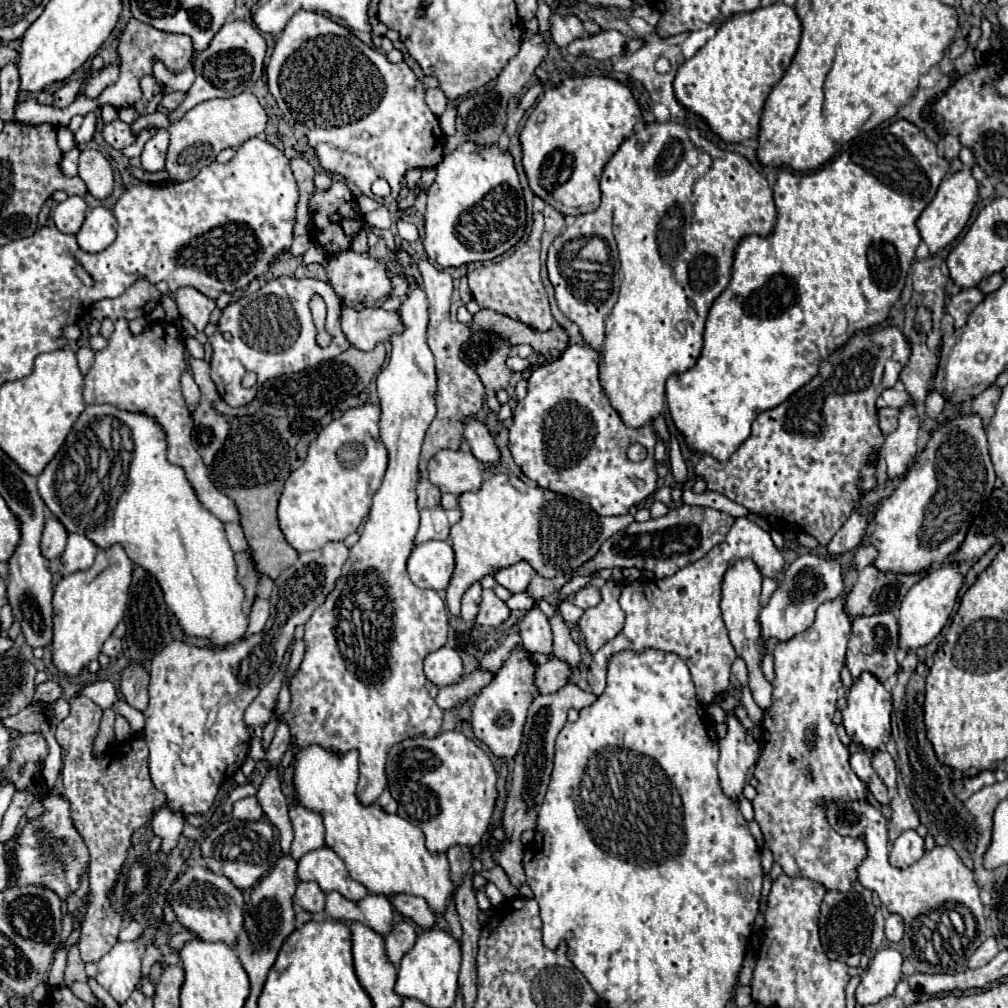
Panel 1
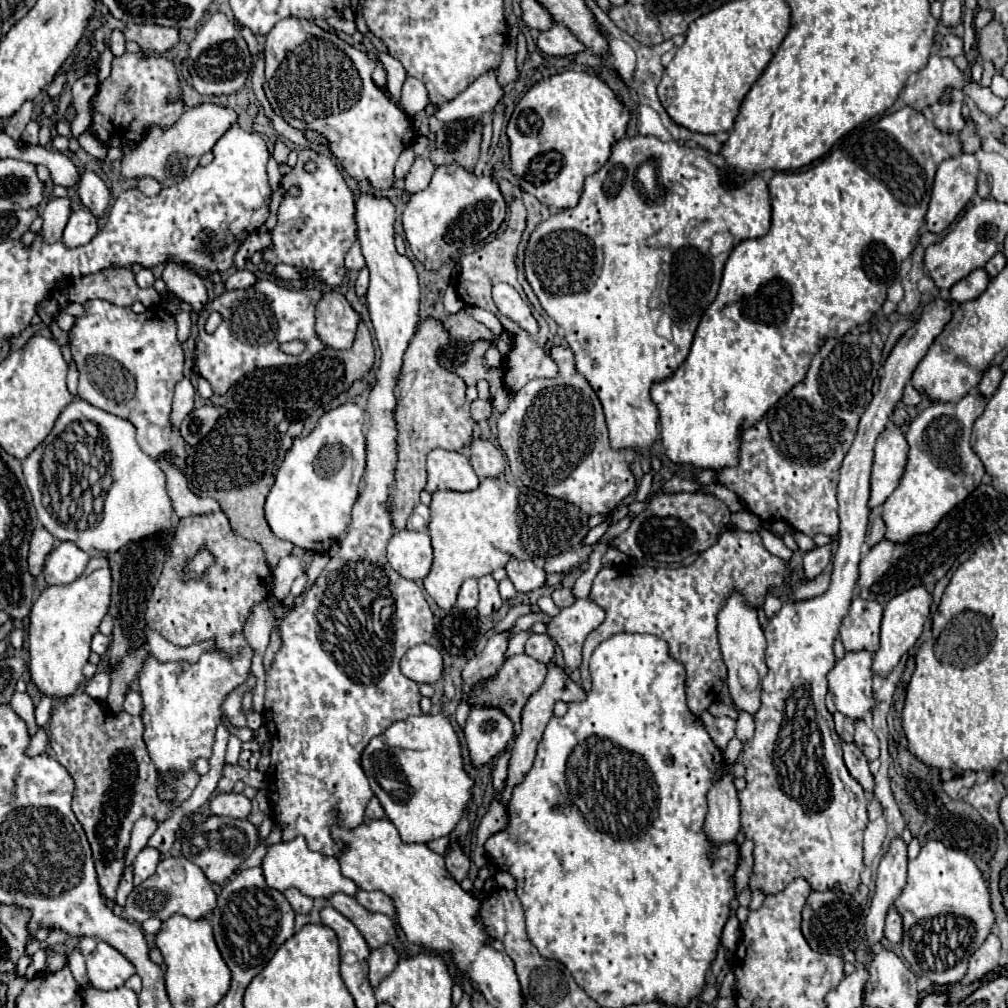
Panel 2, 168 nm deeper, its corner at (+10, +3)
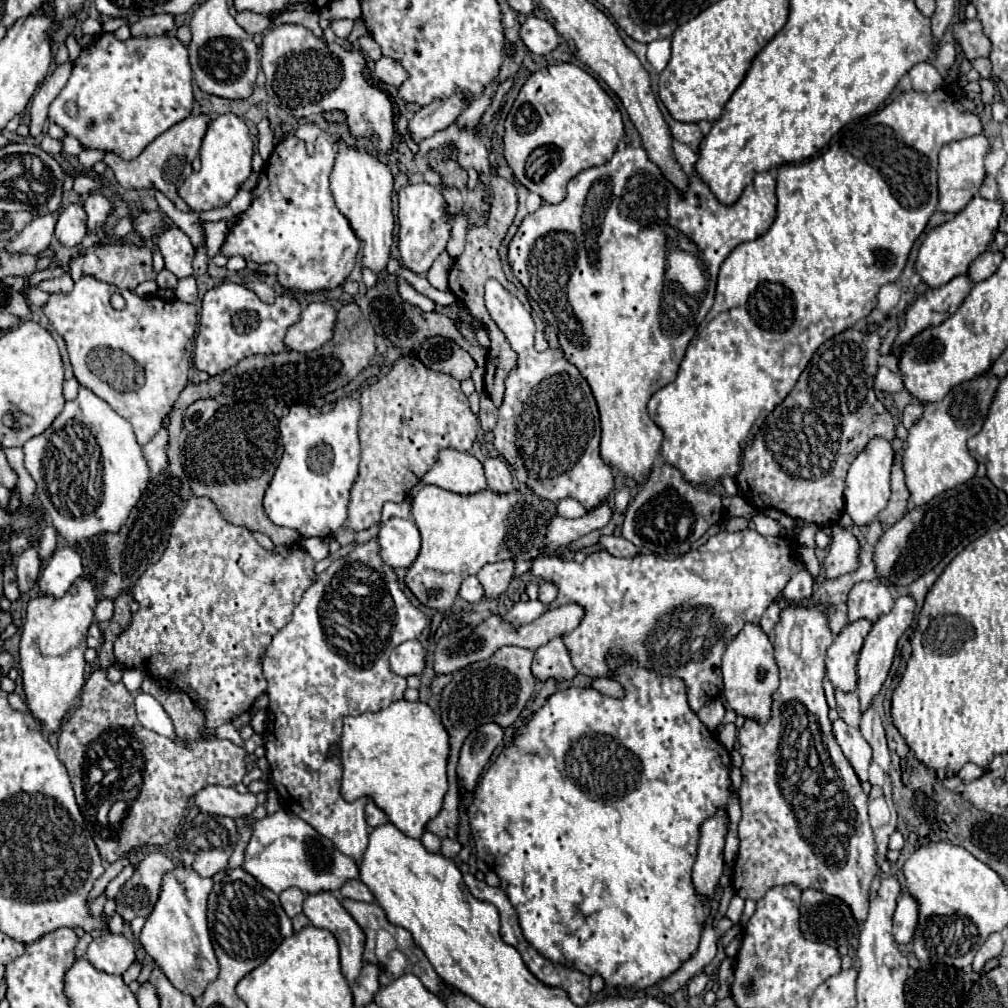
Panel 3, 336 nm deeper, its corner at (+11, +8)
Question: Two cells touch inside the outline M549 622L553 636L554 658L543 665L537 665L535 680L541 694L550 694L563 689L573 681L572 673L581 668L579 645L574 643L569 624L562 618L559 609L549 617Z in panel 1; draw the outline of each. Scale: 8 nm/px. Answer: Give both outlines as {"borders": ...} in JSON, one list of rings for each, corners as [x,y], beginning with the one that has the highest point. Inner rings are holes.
{"borders":[[[[560,610],[549,617],[550,628],[553,636],[553,655],[554,658],[566,661],[568,664],[580,665],[581,653],[579,645],[574,643],[571,636],[571,629],[566,620],[562,618]]],[[[558,658],[550,659],[543,665],[537,665],[536,685],[541,694],[554,693],[573,681],[572,673],[578,668],[580,665],[568,664]]]]}

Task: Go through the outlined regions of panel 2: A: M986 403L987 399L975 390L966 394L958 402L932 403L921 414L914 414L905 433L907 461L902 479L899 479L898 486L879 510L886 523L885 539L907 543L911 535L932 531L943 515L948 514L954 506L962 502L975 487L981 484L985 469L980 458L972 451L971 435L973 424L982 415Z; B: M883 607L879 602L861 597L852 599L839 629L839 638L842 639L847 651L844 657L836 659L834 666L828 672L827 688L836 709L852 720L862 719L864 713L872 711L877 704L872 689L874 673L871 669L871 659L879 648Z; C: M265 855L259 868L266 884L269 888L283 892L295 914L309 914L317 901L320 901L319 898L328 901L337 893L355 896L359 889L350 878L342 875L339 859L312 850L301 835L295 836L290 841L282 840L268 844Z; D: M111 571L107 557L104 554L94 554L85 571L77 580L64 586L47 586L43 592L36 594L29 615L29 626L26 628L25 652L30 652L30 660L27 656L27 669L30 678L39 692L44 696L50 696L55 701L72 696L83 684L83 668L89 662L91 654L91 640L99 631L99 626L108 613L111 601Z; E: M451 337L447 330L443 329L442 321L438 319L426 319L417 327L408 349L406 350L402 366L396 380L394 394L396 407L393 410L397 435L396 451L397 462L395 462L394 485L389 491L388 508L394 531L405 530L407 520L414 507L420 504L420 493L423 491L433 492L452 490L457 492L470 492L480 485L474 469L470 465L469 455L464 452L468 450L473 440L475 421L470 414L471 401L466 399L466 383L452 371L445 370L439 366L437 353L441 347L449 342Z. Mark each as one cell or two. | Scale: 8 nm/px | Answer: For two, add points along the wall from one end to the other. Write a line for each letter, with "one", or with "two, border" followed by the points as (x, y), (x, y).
A: one
B: two, border (847, 651), (868, 649), (872, 653)
C: two, border (283, 892), (288, 887), (293, 887), (316, 901)
D: one
E: two, border (463, 451), (435, 448), (426, 455), (425, 490)

